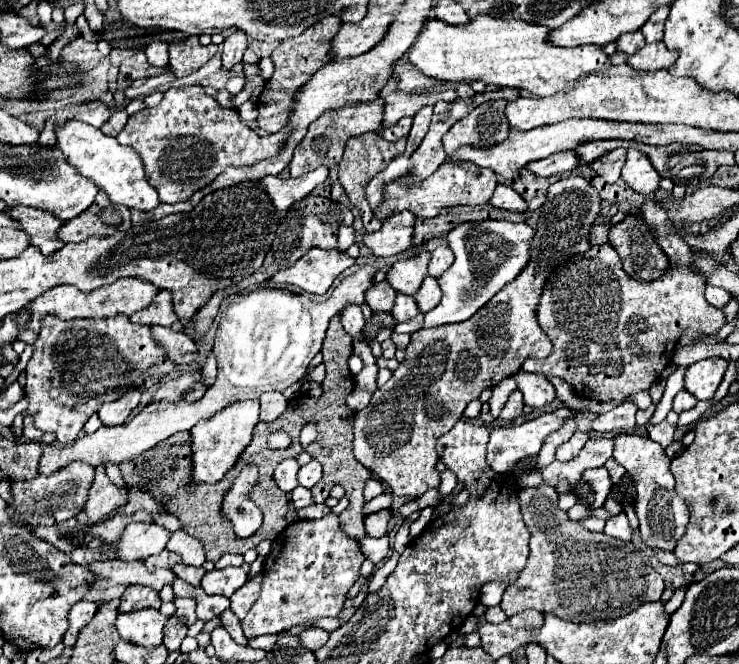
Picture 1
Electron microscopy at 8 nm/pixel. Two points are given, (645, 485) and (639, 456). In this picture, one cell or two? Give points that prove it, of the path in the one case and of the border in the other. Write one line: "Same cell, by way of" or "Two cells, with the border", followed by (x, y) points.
Same cell, by way of (650, 470)

